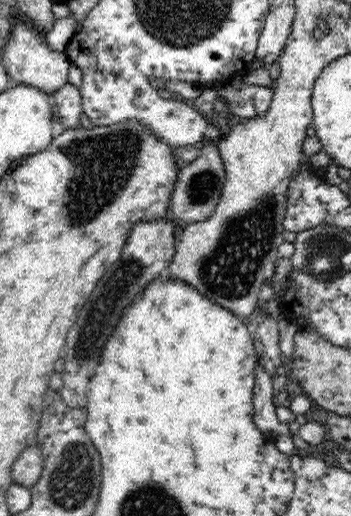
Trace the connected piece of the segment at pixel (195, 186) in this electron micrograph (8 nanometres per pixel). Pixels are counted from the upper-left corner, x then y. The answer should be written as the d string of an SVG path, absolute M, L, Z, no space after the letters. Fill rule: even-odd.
M213 117L210 118L210 124L218 128L218 132L220 132L218 138L198 145L198 158L189 164L182 164L177 170L178 176L172 189L171 198L169 198L170 208L168 213L174 220L189 224L207 220L216 209L226 184L225 165L221 151L219 151L219 144L227 133L214 122Z

